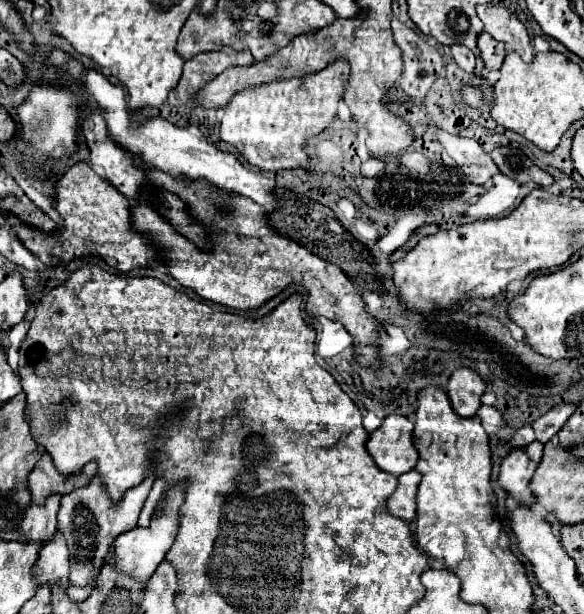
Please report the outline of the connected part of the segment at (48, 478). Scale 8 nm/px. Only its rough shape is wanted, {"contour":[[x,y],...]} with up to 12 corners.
{"contour":[[41,458],[29,474],[33,502],[47,494],[69,494],[97,472],[89,462],[79,474],[63,476],[53,460]]}

